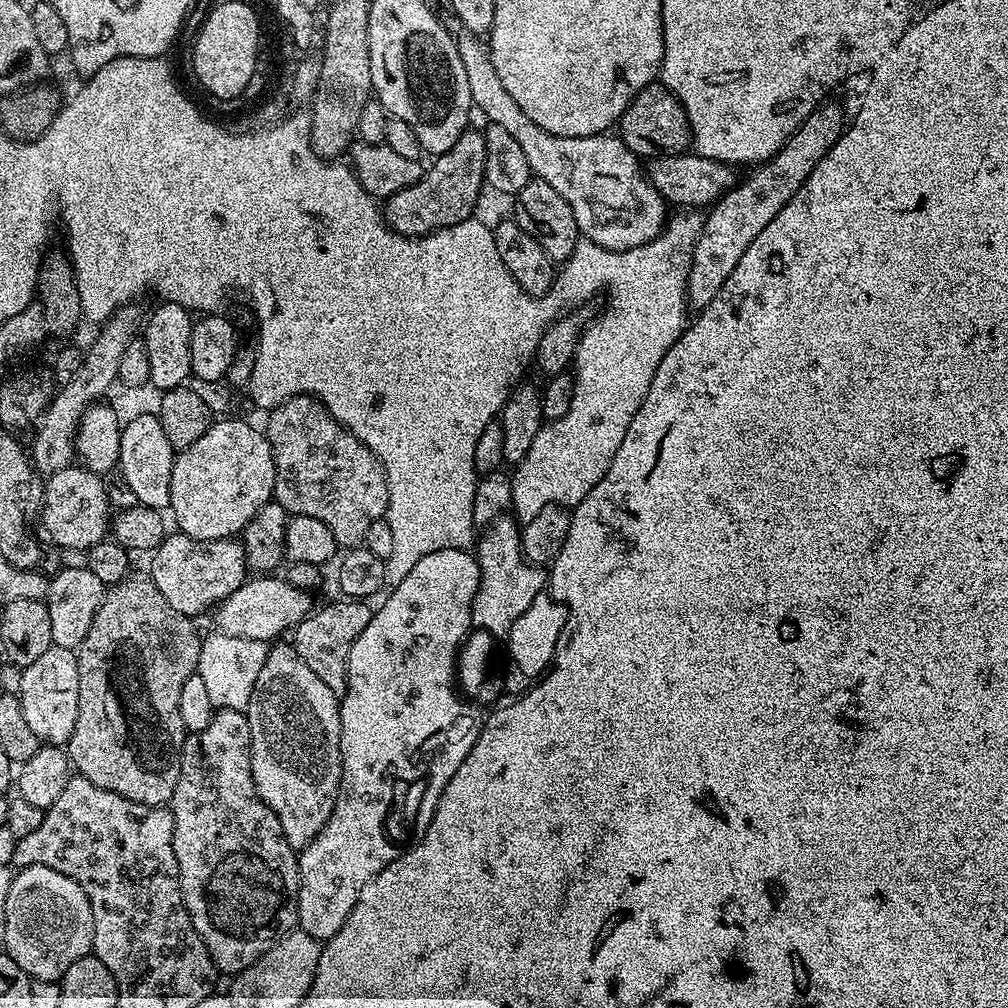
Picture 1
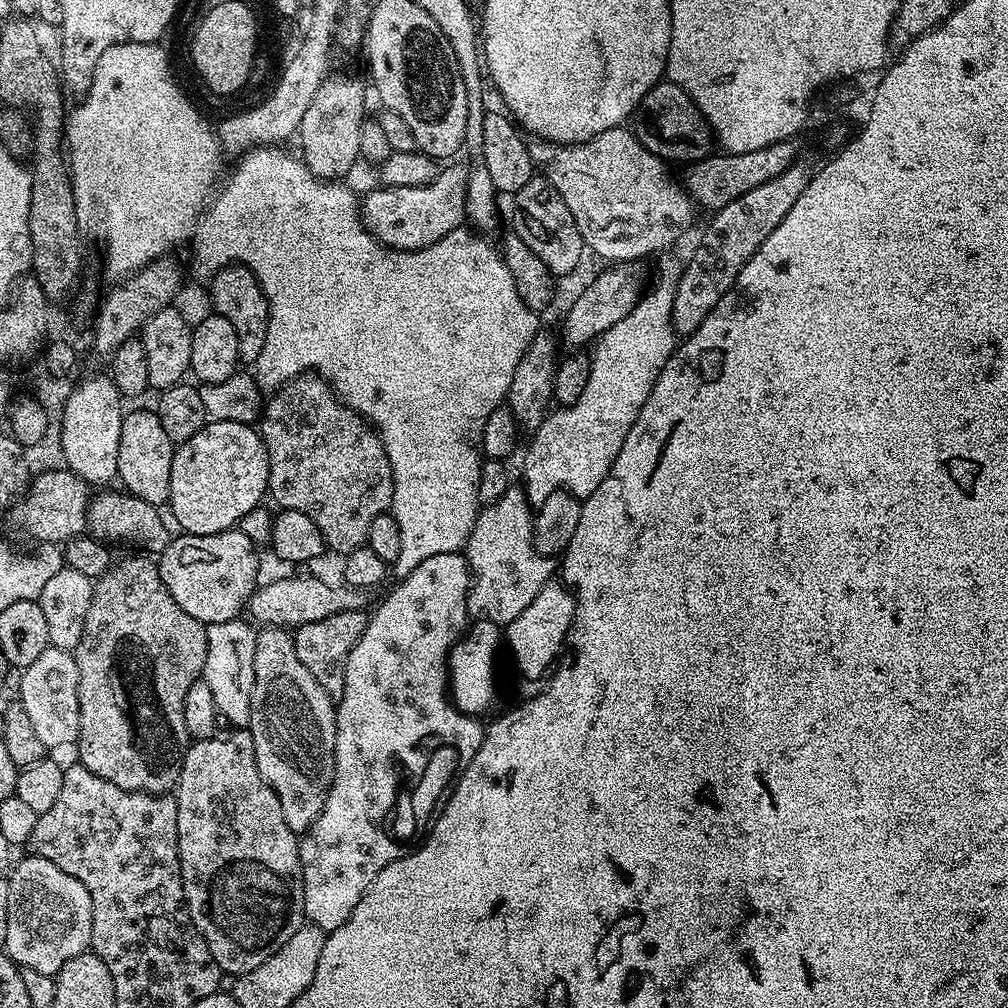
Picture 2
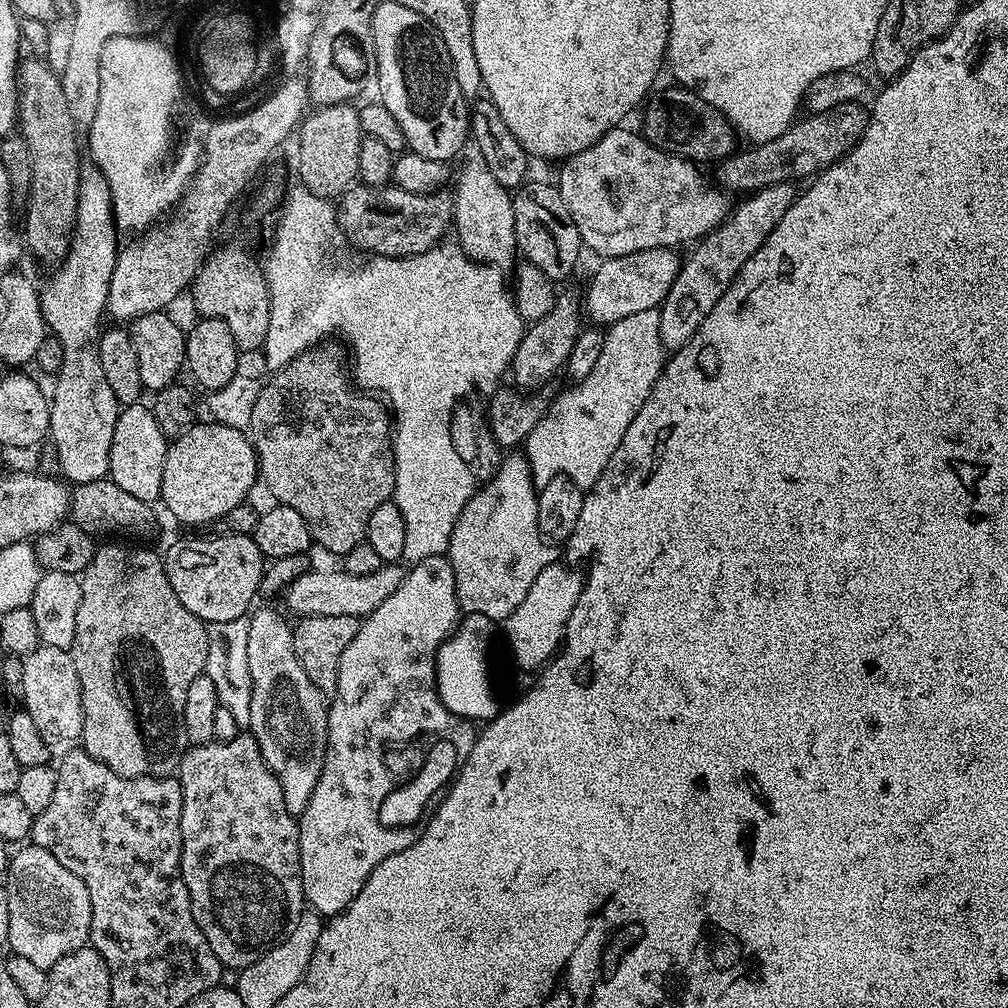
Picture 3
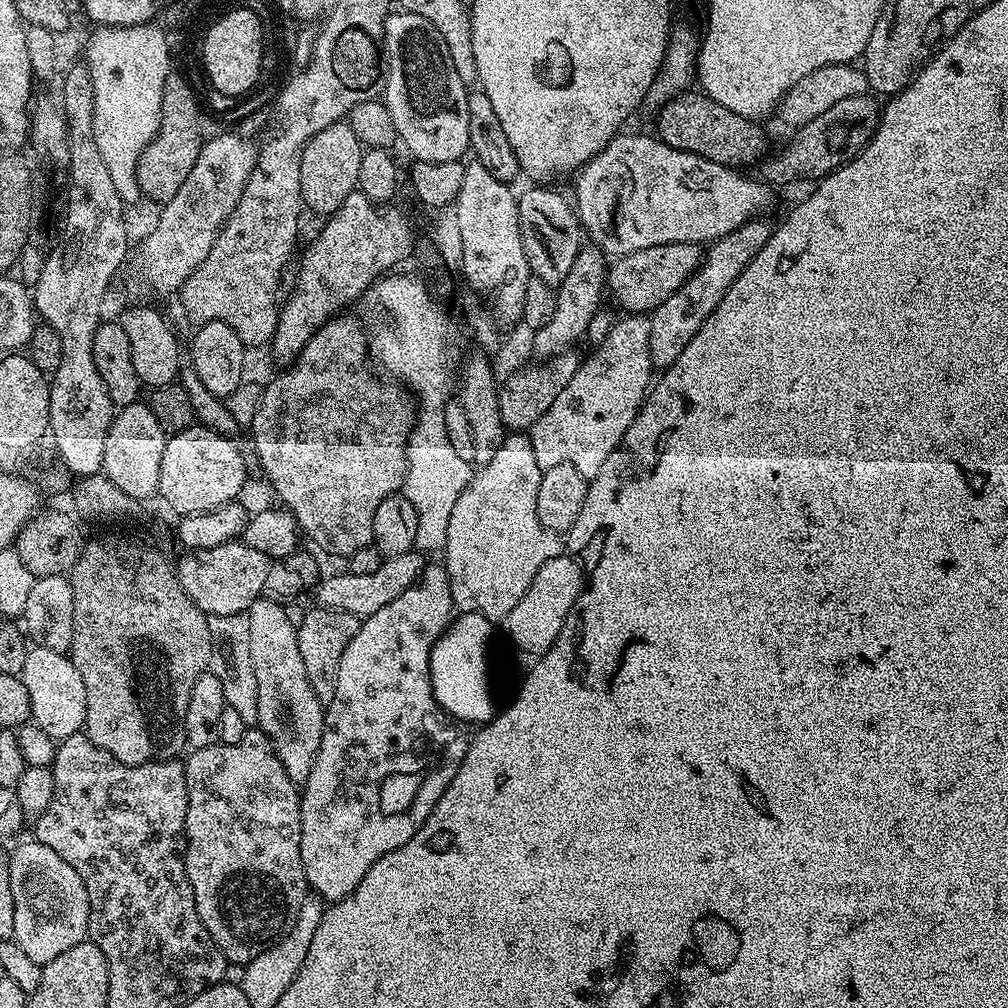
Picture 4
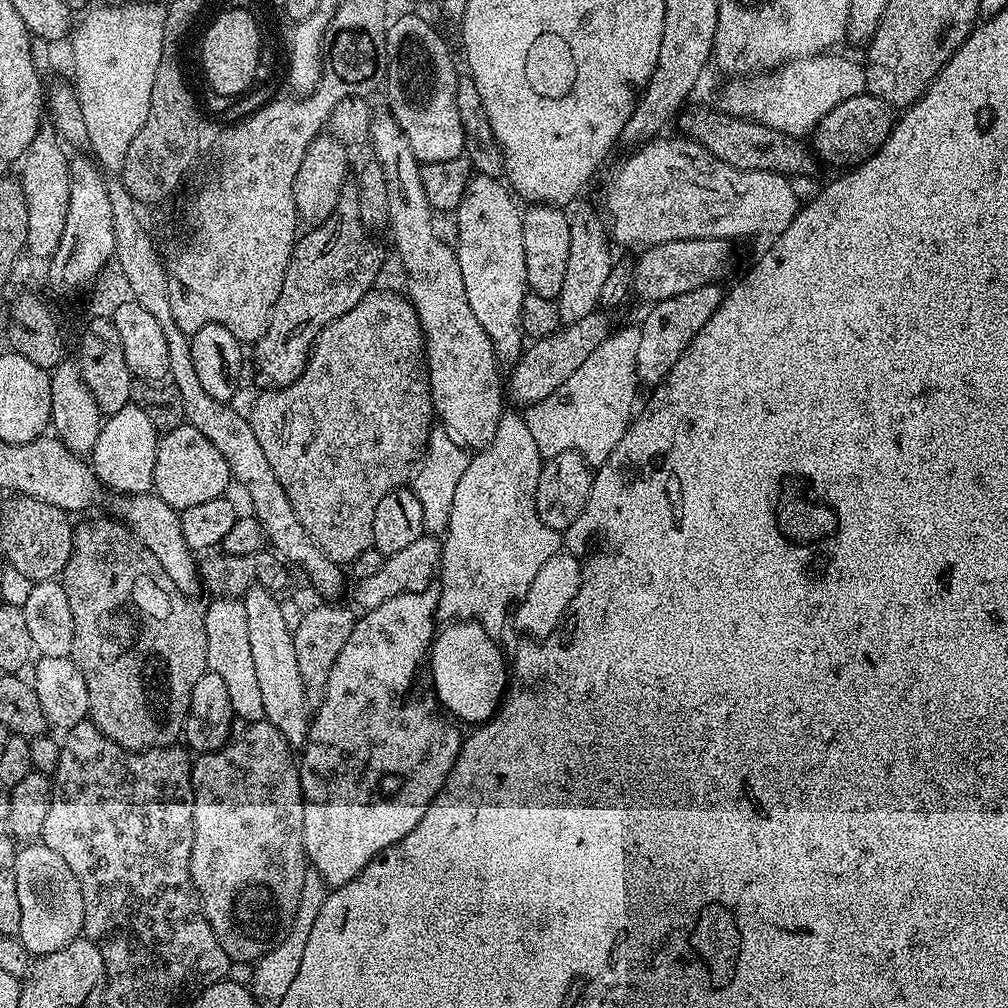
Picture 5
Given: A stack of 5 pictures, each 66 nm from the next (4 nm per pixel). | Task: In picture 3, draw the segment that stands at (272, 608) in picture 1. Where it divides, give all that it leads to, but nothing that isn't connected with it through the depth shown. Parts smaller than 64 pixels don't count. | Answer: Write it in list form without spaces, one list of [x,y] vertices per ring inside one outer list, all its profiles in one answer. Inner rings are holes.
[[[385,562],[374,574],[350,574],[343,570],[337,572],[304,572],[288,588],[284,600],[288,603],[287,611],[293,617],[325,616],[326,614],[354,616],[363,618],[369,616],[398,586],[403,582],[406,572],[396,562]]]

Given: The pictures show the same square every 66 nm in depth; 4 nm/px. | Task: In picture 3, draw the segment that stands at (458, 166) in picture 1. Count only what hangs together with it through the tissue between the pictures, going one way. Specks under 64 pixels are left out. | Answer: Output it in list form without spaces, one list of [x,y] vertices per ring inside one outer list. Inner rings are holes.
[[[357,183],[348,189],[338,200],[340,227],[344,229],[349,241],[361,253],[373,256],[417,256],[437,247],[444,231],[454,224],[451,195],[447,191],[430,194],[410,194],[395,186],[369,188],[367,184]]]

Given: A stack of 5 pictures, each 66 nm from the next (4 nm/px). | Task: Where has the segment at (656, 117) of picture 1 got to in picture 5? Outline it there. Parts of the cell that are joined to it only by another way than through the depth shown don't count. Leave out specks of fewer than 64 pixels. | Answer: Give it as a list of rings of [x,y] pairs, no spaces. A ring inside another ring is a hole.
[[[692,108],[681,111],[678,116],[678,125],[685,137],[702,145],[714,158],[734,166],[738,170],[750,170],[751,172],[777,172],[780,176],[797,178],[796,176],[812,176],[818,167],[818,161],[809,145],[801,137],[782,134],[765,124],[759,124],[757,120],[750,120],[738,116],[729,116],[723,110],[715,112],[712,108]]]

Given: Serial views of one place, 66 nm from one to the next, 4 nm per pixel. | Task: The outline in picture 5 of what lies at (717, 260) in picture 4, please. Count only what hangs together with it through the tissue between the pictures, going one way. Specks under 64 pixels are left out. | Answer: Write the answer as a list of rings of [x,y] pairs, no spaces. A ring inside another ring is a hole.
[[[719,283],[699,286],[696,290],[689,290],[686,294],[666,298],[665,301],[653,303],[644,316],[644,324],[639,325],[640,338],[638,340],[638,362],[636,363],[636,378],[641,385],[655,386],[661,384],[674,370],[674,362],[682,358],[686,346],[700,333],[702,326],[710,322],[714,310],[724,300],[724,292]]]

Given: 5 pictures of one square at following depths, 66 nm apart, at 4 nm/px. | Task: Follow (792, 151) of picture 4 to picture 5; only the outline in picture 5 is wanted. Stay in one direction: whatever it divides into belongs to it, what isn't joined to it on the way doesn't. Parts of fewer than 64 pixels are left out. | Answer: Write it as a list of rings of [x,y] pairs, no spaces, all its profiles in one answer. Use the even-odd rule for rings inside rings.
[[[864,91],[854,98],[846,98],[846,102],[838,102],[826,118],[818,124],[810,137],[810,147],[817,159],[834,167],[836,170],[851,170],[856,165],[866,162],[890,138],[892,127],[896,125],[897,113],[891,104],[882,102],[882,98]]]

